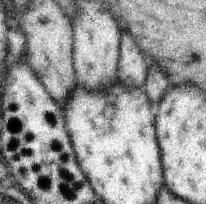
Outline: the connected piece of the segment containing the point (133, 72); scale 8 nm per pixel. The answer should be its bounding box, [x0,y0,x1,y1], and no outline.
[118,34,149,90]

